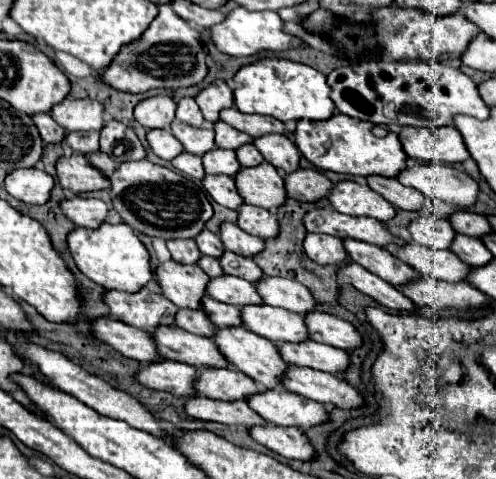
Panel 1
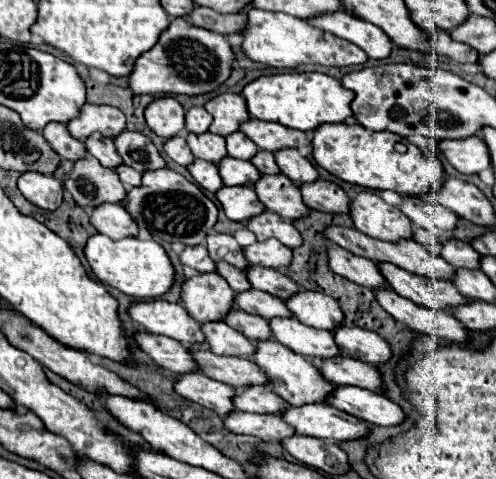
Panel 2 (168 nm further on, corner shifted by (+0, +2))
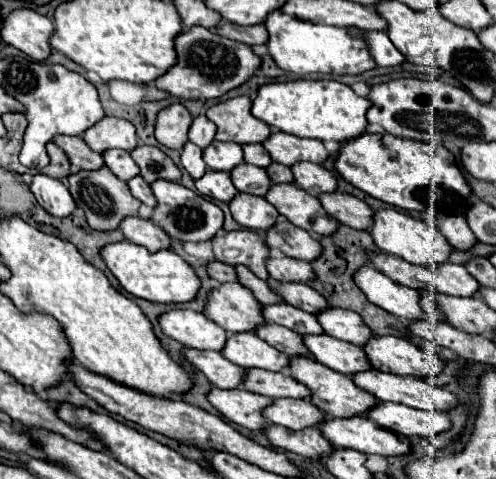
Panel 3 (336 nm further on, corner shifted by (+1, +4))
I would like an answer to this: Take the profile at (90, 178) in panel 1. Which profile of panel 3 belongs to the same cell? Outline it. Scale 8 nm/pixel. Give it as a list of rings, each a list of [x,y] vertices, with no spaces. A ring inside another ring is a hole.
[[[107,166],[95,172],[77,172],[69,176],[69,192],[75,198],[77,206],[83,208],[85,218],[89,222],[89,226],[93,230],[99,232],[109,232],[109,230],[117,230],[121,220],[127,216],[137,216],[139,210],[139,200],[135,200],[135,196],[129,192],[127,182],[119,180]]]

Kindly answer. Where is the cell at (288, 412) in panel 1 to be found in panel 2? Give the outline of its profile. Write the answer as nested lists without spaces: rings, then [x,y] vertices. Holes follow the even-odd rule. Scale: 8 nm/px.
[[[302,404],[302,406],[286,406],[280,412],[280,418],[290,424],[296,434],[332,438],[336,442],[352,440],[368,434],[366,422],[354,418],[338,408],[328,404]]]

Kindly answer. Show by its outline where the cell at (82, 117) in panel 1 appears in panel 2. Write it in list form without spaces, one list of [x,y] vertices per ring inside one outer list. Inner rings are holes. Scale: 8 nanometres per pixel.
[[[84,104],[78,116],[66,124],[66,128],[80,142],[84,142],[84,138],[88,138],[92,132],[100,132],[102,136],[114,138],[126,128],[126,118],[114,106]]]

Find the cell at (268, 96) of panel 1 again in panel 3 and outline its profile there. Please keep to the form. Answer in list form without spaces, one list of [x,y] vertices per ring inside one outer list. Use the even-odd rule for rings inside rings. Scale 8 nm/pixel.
[[[295,80],[285,84],[265,84],[253,100],[253,116],[263,120],[275,130],[317,140],[349,142],[365,134],[367,110],[371,100],[357,96],[349,86],[335,80]]]

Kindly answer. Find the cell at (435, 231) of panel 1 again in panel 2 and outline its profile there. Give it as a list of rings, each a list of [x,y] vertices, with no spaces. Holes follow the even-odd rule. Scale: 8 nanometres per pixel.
[[[456,238],[446,240],[440,246],[440,254],[454,268],[458,268],[458,266],[478,268],[478,262],[480,262],[480,254],[476,254],[476,250],[472,250],[472,246],[468,242],[462,242],[462,240],[456,240]]]

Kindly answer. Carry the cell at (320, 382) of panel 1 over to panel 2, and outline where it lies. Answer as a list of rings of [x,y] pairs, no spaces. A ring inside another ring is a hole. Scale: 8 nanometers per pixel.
[[[334,386],[332,394],[324,398],[326,404],[340,408],[360,420],[380,424],[380,426],[394,426],[404,420],[404,414],[398,404],[388,400],[382,394],[376,394],[366,388],[356,386]]]

